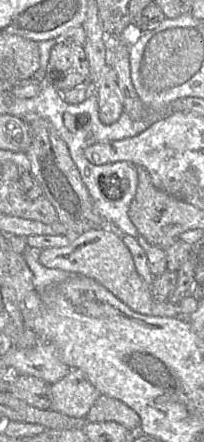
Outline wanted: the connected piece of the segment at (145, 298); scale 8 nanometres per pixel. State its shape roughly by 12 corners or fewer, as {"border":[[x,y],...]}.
{"border":[[115,229],[37,251],[47,268],[96,280],[135,312],[179,316],[138,274]]}

